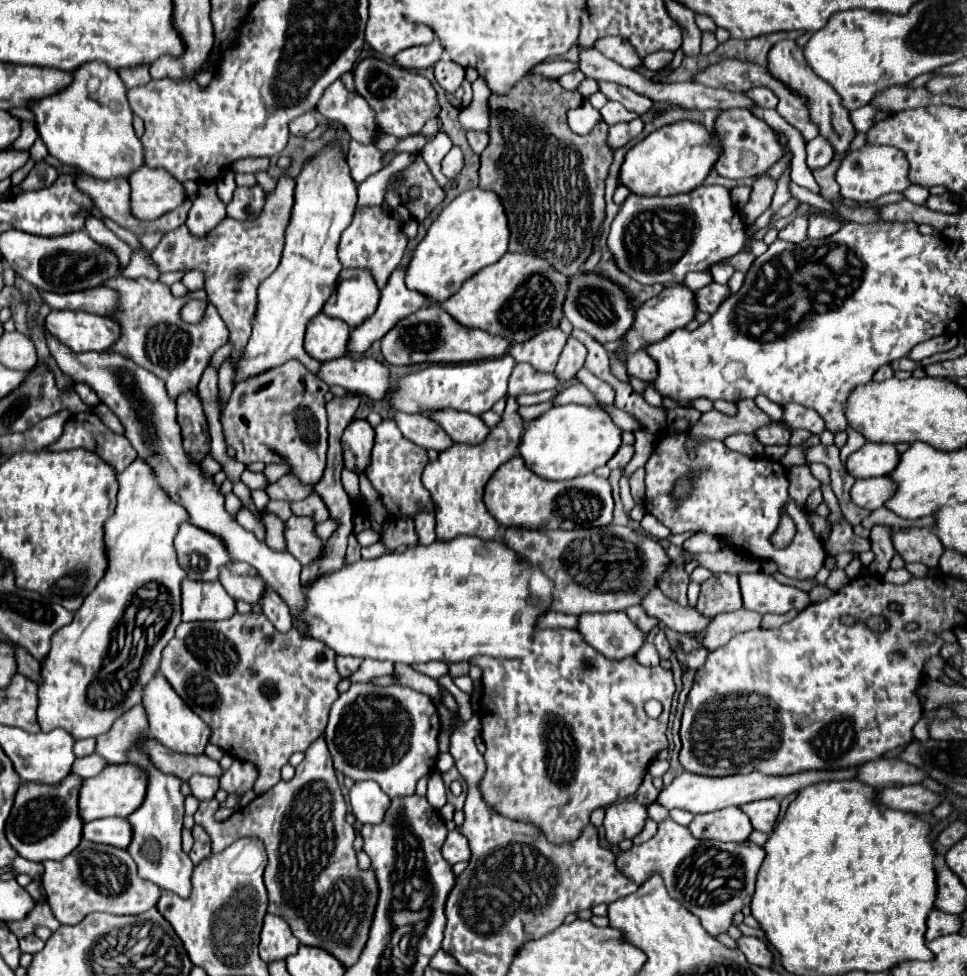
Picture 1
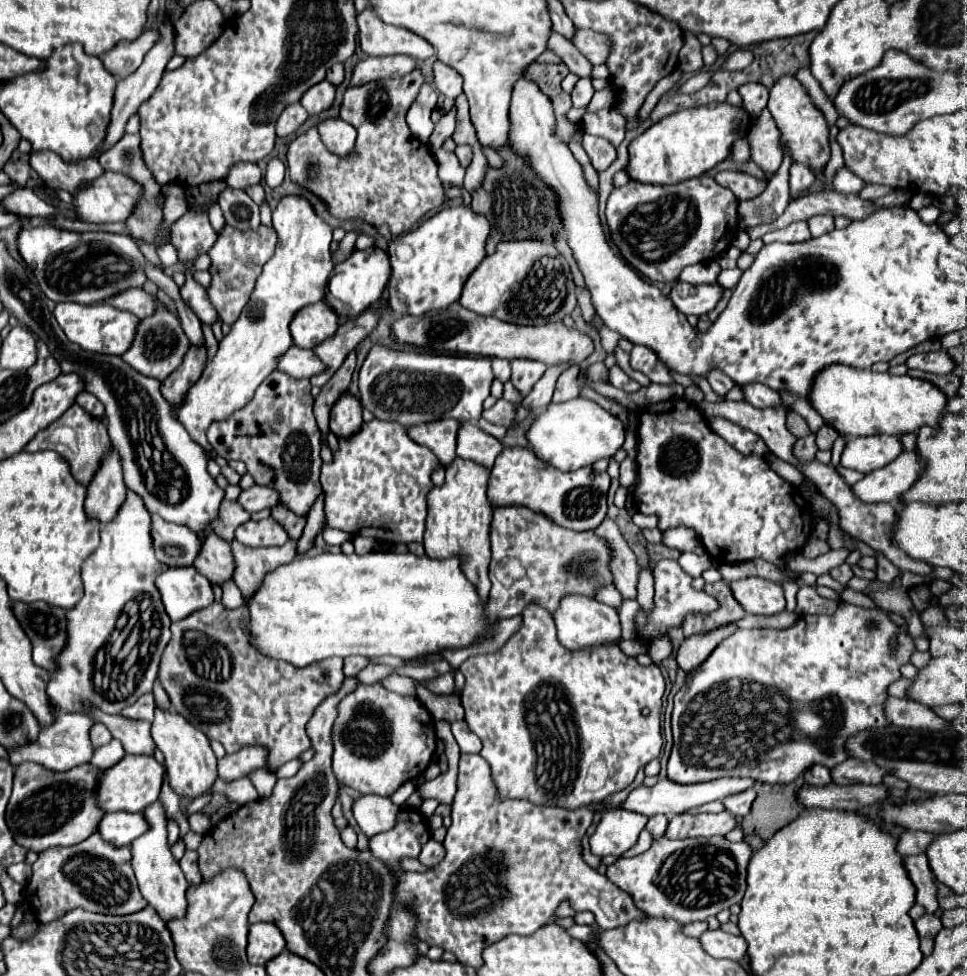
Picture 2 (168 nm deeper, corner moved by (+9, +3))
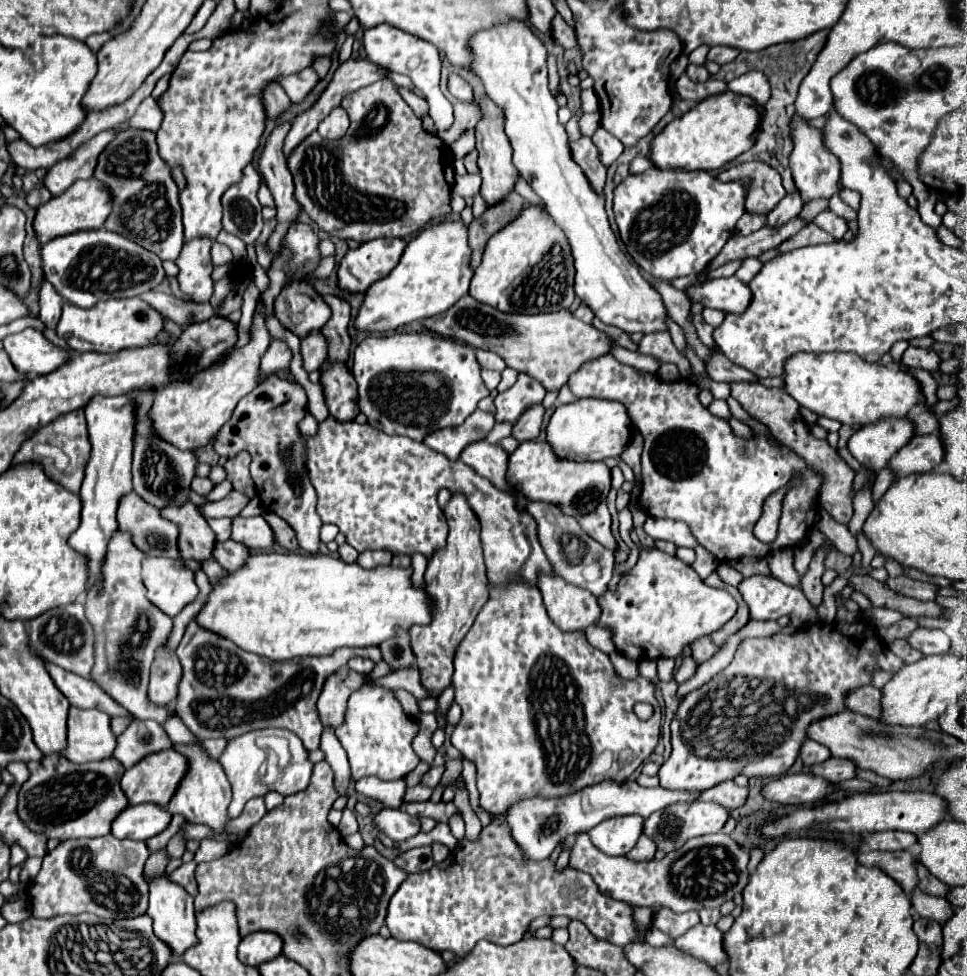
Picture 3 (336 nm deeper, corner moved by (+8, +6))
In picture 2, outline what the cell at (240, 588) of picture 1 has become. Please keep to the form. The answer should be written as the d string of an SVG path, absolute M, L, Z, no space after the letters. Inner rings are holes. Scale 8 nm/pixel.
M212 531L204 533L204 537L200 537L200 543L202 545L198 557L194 559L194 569L216 585L222 585L232 579L234 565L230 543Z

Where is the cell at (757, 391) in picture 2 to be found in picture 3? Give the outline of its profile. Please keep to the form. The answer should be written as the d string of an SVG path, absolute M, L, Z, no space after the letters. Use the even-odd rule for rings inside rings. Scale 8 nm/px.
M713 346L715 352L713 352L713 358L709 360L709 364L705 366L707 368L707 374L715 380L715 382L727 382L727 384L733 384L733 382L759 382L757 376L753 376L749 370L745 368L739 368L737 364L733 364L731 360L727 360L717 346Z

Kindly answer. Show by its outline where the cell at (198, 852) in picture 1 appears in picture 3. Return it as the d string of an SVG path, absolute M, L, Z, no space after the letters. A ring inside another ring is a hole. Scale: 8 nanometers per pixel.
M191 860L191 862L187 862L183 868L177 868L175 872L171 872L171 876L169 876L173 882L181 884L181 886L191 894L191 896L195 896L195 894L197 894L195 866L197 866L197 862L195 862L195 860Z

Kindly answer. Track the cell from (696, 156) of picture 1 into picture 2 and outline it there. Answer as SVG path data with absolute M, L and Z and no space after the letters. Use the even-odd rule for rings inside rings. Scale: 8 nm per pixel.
M726 101L682 109L654 123L636 141L632 141L626 171L634 181L642 183L680 183L702 175L728 159L732 143L740 137L748 121L750 117L742 107L734 107Z

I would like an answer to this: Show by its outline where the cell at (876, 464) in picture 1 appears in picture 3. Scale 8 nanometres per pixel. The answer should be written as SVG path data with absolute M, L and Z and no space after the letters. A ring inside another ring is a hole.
M887 418L859 428L849 438L847 448L863 468L879 472L885 468L889 458L913 438L913 434L915 430L909 418Z

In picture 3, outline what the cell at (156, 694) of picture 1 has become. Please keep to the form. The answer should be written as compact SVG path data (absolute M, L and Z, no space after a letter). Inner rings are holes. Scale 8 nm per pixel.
M195 742L193 746L173 744L173 748L179 754L185 754L185 758L189 758L189 770L187 770L185 778L181 780L181 786L177 786L177 794L173 794L171 802L167 804L167 810L171 814L185 816L185 820L191 824L207 824L215 832L223 832L223 828L229 820L227 806L231 802L231 786L229 786L229 780L225 778L225 770L221 770L219 760L211 758L199 742Z

